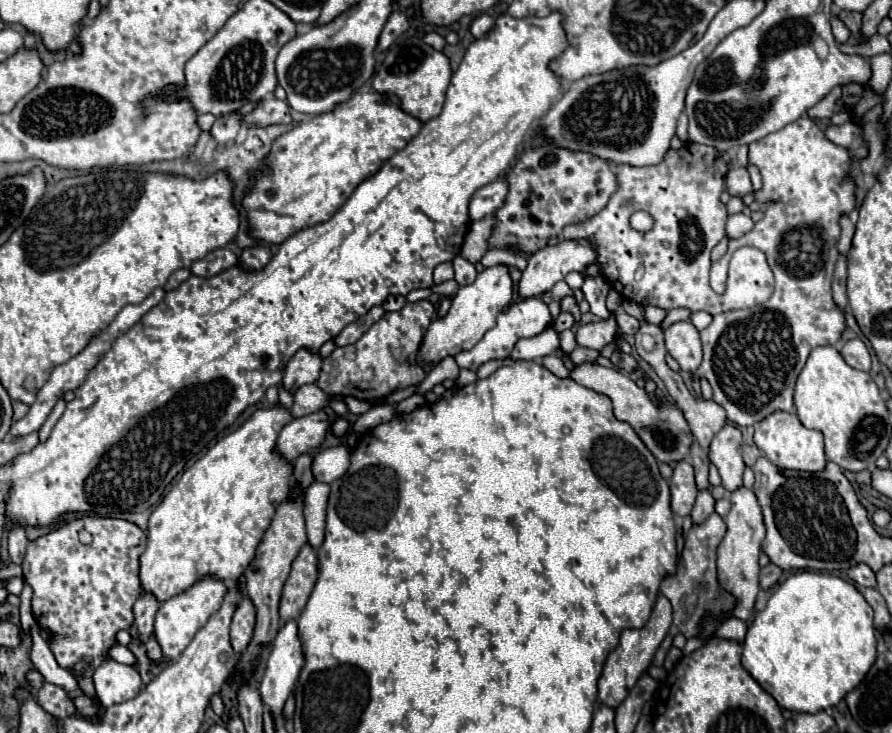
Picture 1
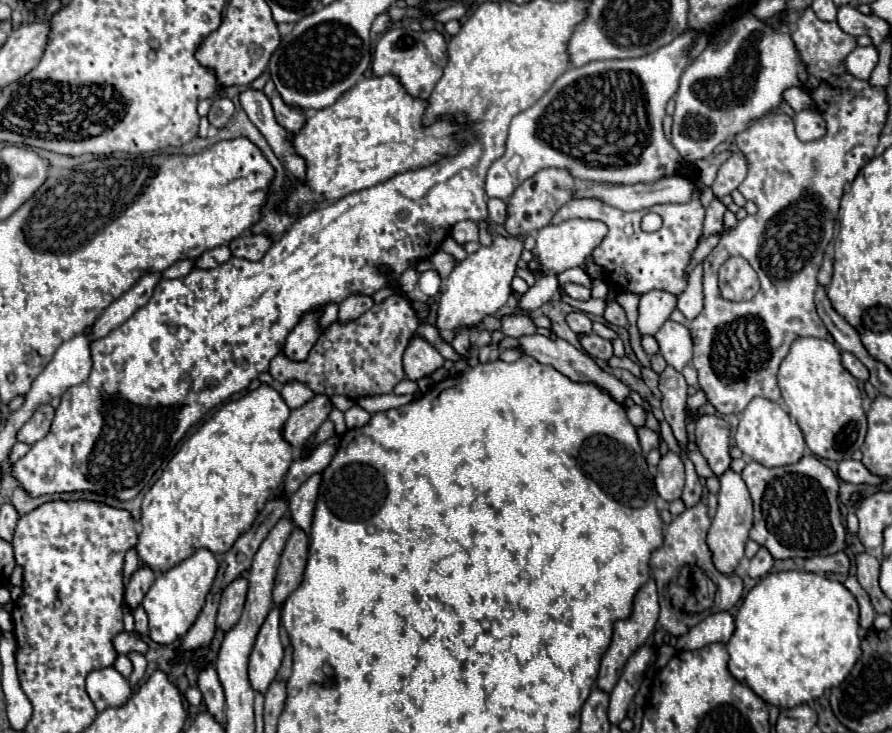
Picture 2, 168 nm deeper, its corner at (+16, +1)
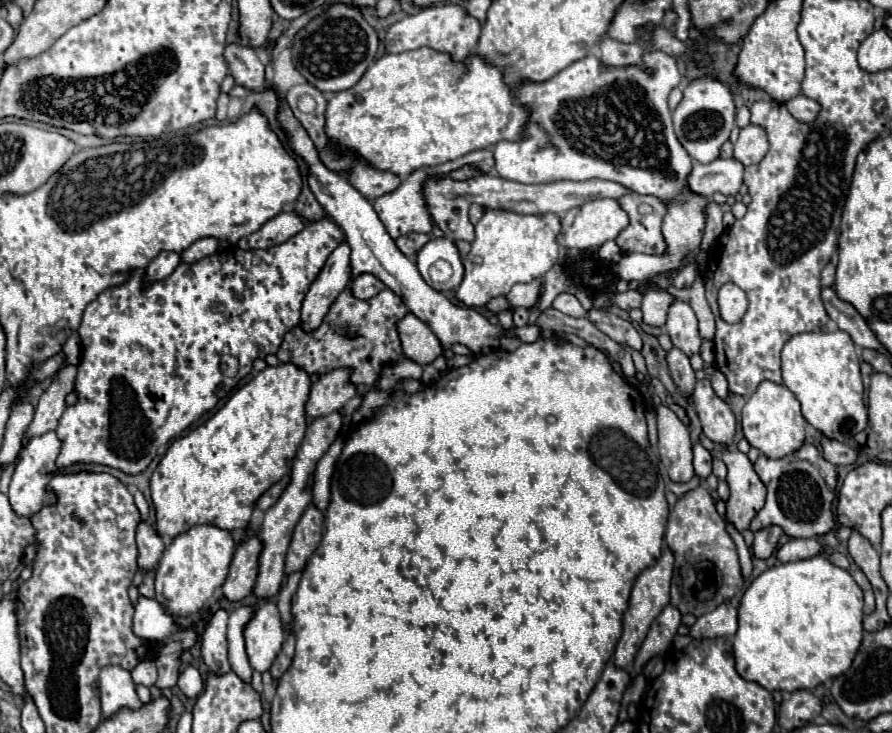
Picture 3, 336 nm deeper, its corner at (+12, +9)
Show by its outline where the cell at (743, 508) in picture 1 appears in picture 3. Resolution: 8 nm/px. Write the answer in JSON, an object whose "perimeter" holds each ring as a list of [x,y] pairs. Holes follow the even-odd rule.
{"perimeter":[[[728,448],[720,454],[722,462],[728,468],[726,482],[730,486],[730,500],[726,502],[728,520],[742,532],[750,526],[750,520],[764,506],[766,488],[756,476],[752,462],[740,450]]]}

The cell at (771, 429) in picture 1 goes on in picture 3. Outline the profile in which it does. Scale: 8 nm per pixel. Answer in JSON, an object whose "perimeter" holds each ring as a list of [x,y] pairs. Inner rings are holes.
{"perimeter":[[[764,380],[742,408],[744,438],[768,458],[784,458],[796,452],[804,444],[804,426],[806,420],[800,412],[800,402],[788,392],[788,388],[784,388],[784,384]]]}

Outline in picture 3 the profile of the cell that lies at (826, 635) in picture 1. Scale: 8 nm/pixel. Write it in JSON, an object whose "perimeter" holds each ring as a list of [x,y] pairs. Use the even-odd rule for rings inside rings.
{"perimeter":[[[812,556],[808,560],[778,564],[762,572],[744,592],[738,608],[738,632],[734,634],[734,658],[736,670],[744,680],[758,682],[766,690],[812,690],[824,680],[844,674],[862,642],[862,616],[864,598],[854,578],[834,566],[824,556]]]}

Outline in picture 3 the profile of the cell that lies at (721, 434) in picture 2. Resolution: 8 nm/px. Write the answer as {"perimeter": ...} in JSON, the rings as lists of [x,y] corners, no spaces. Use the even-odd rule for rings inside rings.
{"perimeter":[[[704,378],[704,382],[698,382],[694,386],[690,398],[696,406],[704,434],[716,444],[724,444],[724,446],[732,444],[736,432],[736,418],[728,408],[728,404],[716,396],[708,378]]]}

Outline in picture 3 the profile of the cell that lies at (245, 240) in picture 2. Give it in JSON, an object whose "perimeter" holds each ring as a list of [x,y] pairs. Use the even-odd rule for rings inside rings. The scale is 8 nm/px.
{"perimeter":[[[282,212],[276,218],[268,220],[258,232],[240,238],[238,246],[242,250],[256,250],[256,248],[270,248],[276,244],[282,244],[284,240],[290,240],[306,226],[304,218],[296,212]]]}

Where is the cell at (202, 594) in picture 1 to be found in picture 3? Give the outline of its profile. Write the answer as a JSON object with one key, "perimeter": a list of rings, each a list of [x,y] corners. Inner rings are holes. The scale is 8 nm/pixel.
{"perimeter":[[[212,524],[192,526],[172,540],[164,550],[156,574],[156,600],[166,606],[174,616],[188,616],[198,612],[208,598],[220,588],[228,576],[228,566],[234,556],[236,542],[232,532],[216,528]]]}

